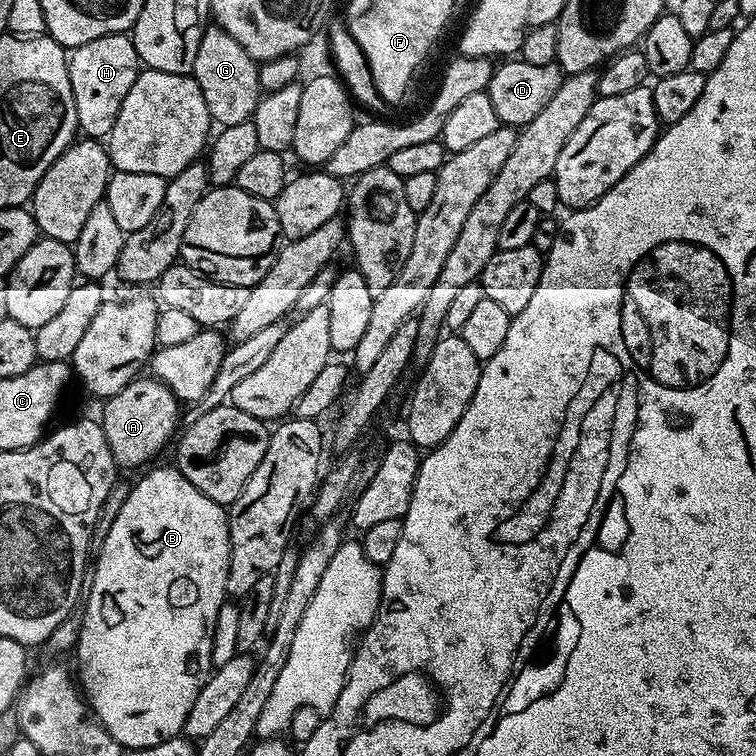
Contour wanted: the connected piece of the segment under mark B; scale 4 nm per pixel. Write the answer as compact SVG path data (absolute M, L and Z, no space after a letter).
M175 467L155 468L148 470L153 470L153 472L145 471L143 473L145 476L136 485L133 483L129 487L126 502L122 502L122 510L118 510L106 538L99 541L100 557L96 560L96 569L93 572L91 569L90 572L86 599L82 604L84 621L80 631L80 641L77 642L74 651L74 657L80 663L78 684L92 715L99 720L100 725L120 743L121 749L124 750L158 746L158 742L166 742L183 733L184 723L190 714L190 706L194 706L194 698L198 698L202 686L214 671L212 666L212 631L214 630L214 622L218 618L218 610L226 603L228 563L232 549L232 543L228 537L227 511L218 502L206 498L206 494L202 494L202 490L195 488L183 474L176 471Z

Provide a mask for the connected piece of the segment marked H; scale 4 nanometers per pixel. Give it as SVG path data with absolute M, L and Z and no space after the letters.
M115 32L94 42L71 49L67 65L72 91L72 108L76 112L75 127L80 128L85 137L106 138L111 134L122 101L130 94L130 86L138 79L142 65L138 50L134 50L131 35Z

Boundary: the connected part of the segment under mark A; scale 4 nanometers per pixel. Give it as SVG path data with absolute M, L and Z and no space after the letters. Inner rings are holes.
M147 379L131 380L126 387L118 390L118 394L107 397L103 401L104 413L99 413L98 416L106 434L106 442L110 446L110 454L114 454L117 465L121 469L140 467L143 469L151 465L153 463L151 460L168 443L169 445L173 443L182 424L181 401L177 400L176 395L160 380ZM176 427L178 427L177 432ZM172 435L174 435L173 440ZM143 464L148 465L143 466Z

